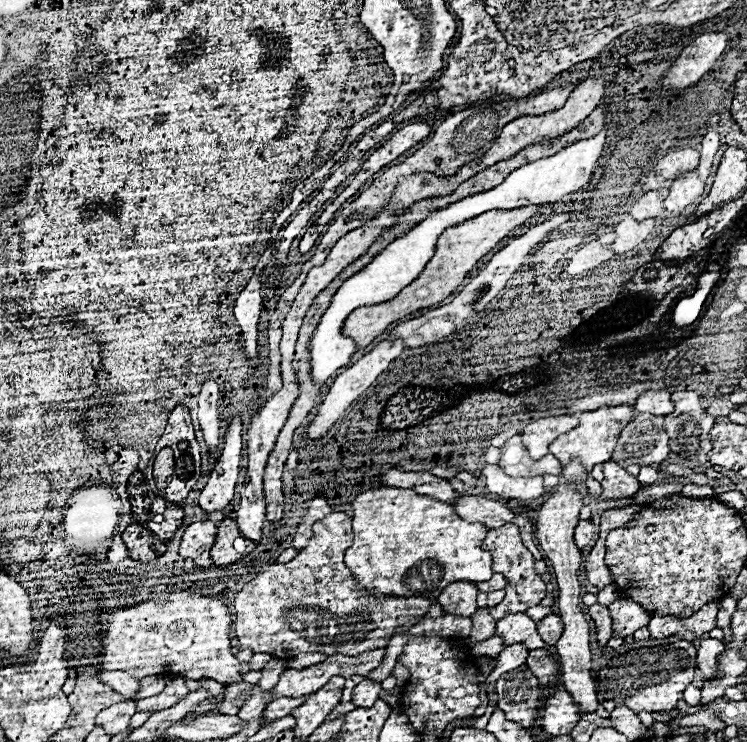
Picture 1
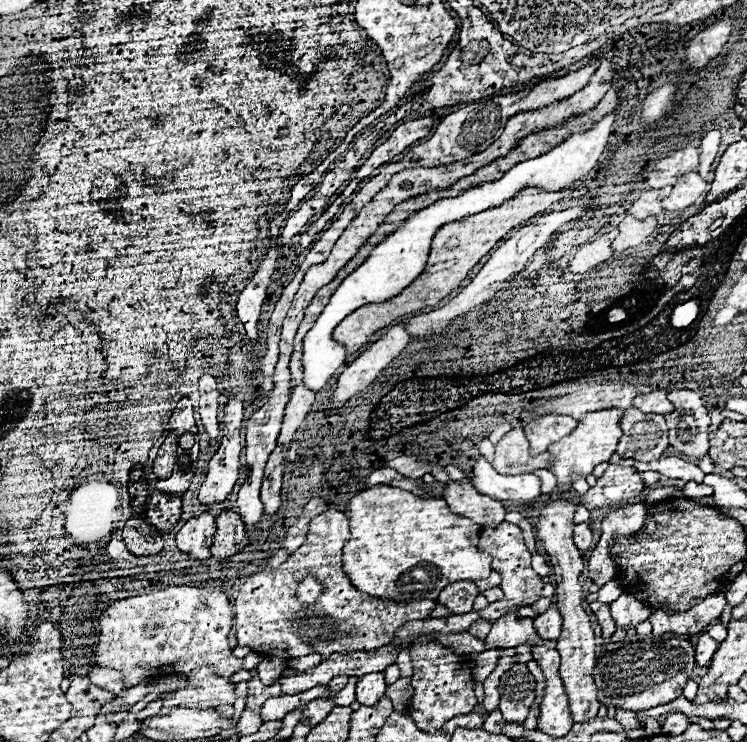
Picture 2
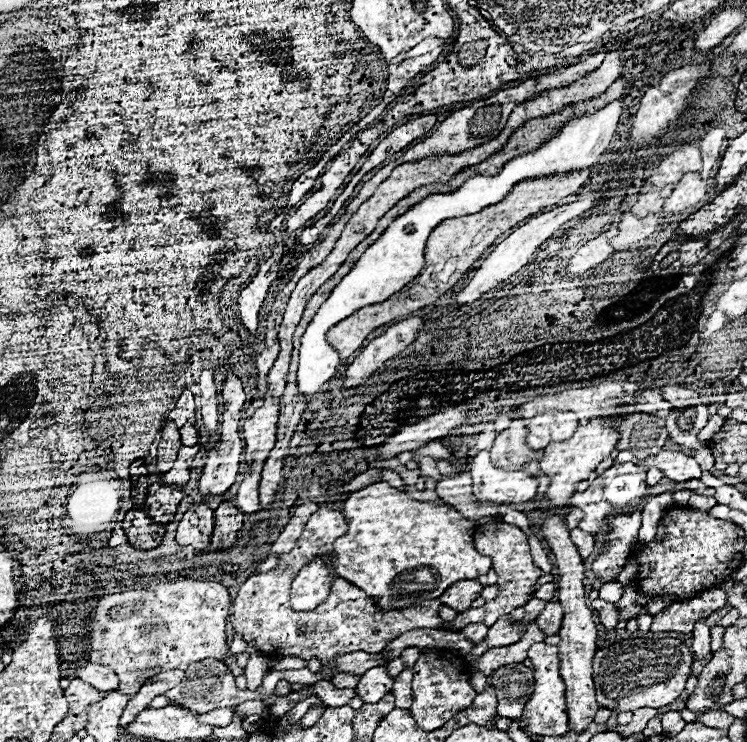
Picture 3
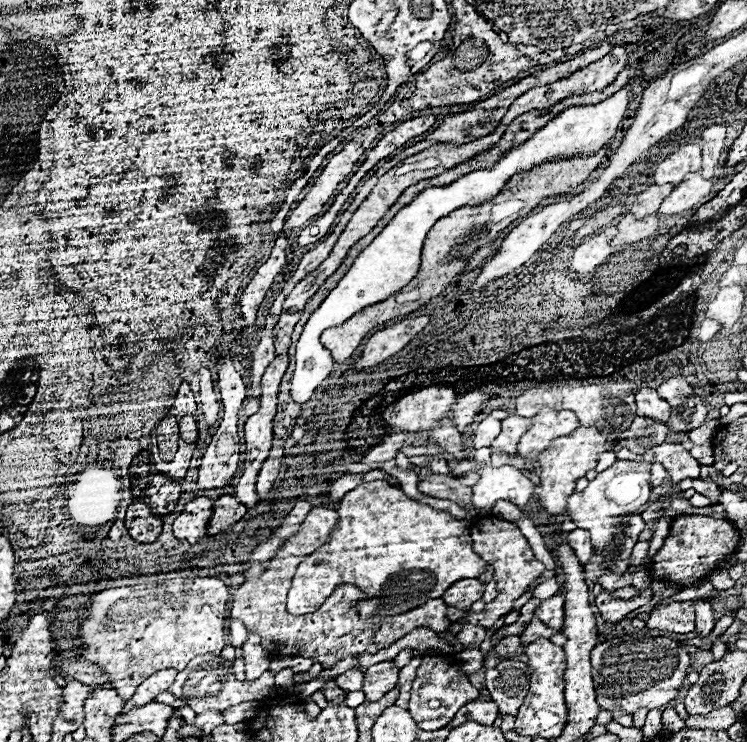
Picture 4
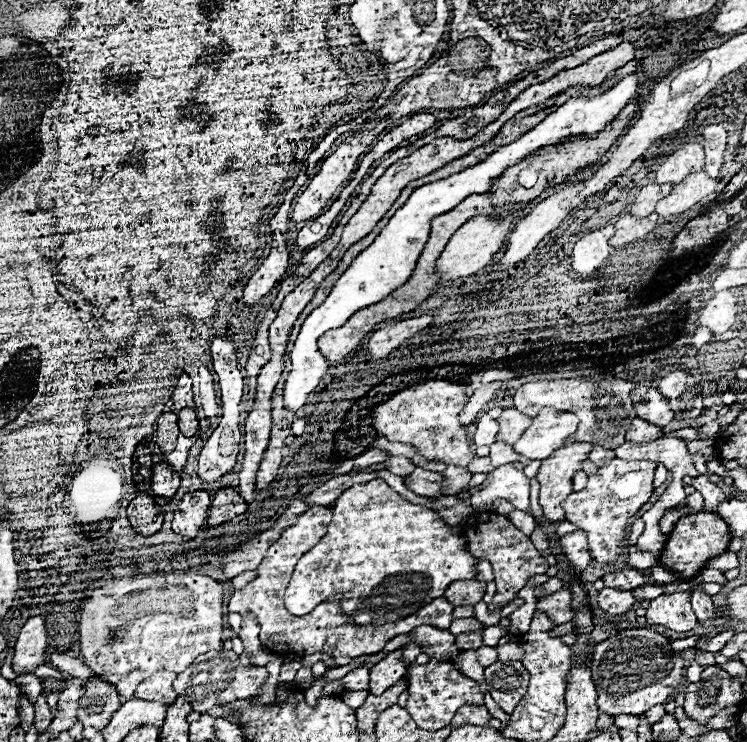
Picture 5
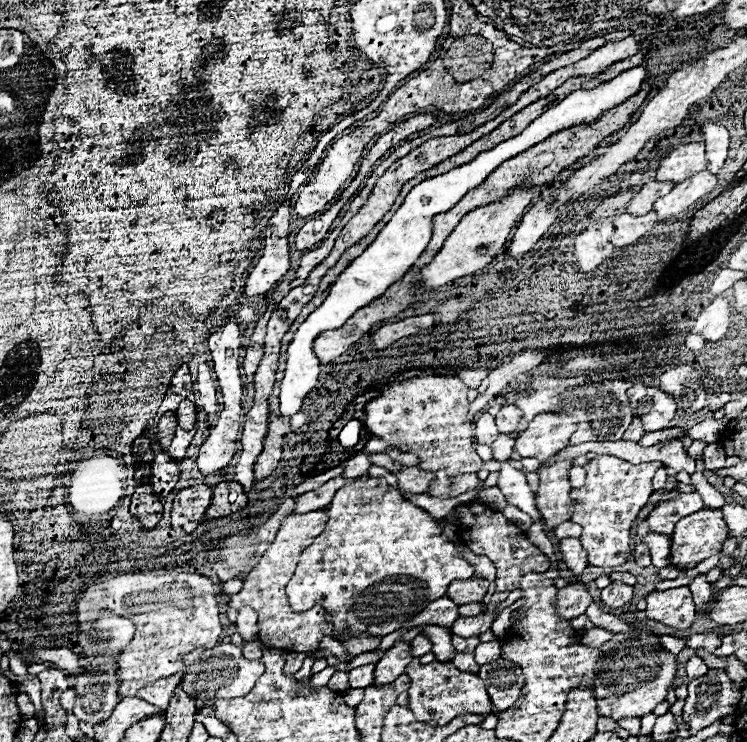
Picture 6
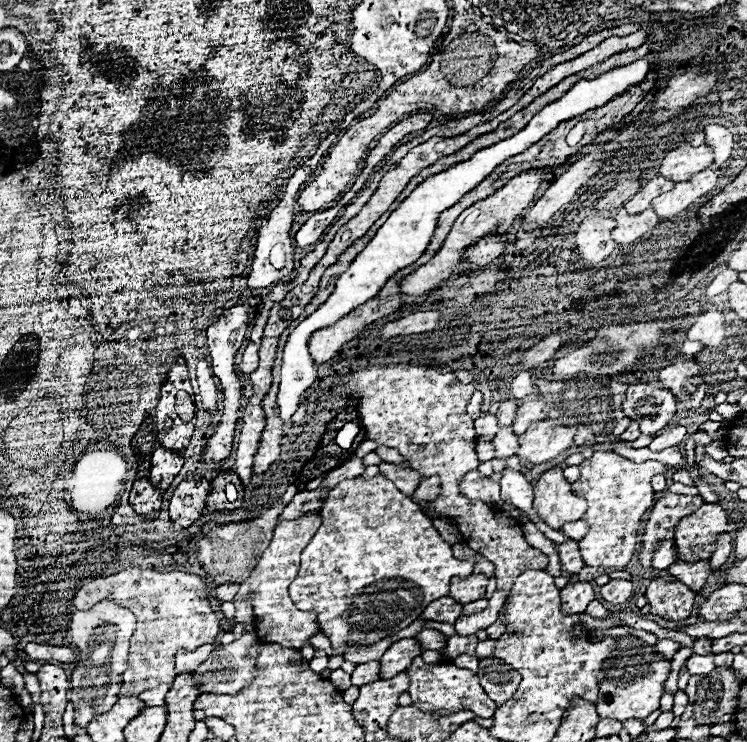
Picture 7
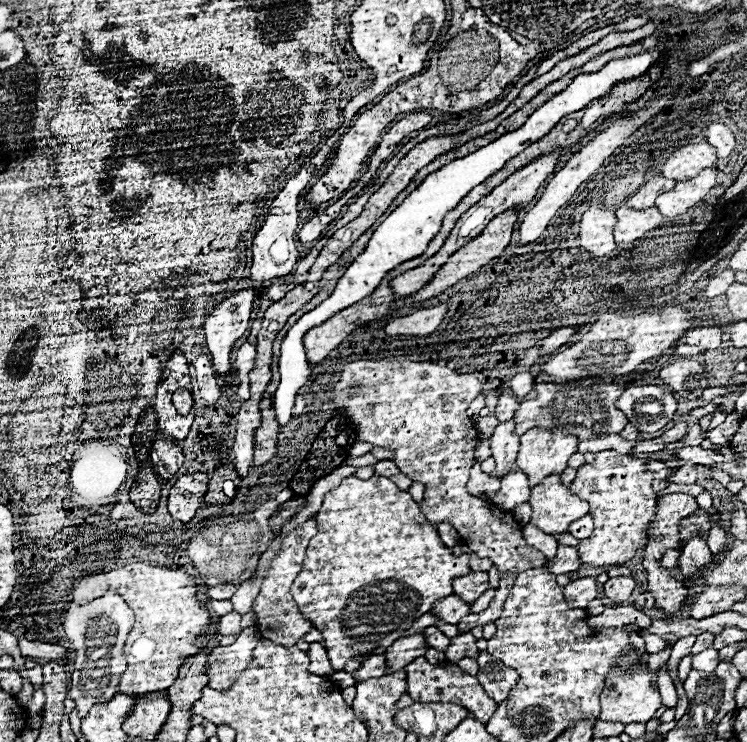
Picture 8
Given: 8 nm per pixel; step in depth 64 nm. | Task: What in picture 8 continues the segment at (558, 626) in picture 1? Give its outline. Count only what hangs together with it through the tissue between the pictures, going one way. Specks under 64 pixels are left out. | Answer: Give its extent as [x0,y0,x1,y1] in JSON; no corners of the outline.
[564,576,598,608]

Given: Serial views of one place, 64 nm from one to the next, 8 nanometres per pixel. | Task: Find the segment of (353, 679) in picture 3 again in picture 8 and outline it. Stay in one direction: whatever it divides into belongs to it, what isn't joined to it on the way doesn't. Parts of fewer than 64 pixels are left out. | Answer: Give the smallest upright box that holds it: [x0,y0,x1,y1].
[354,654,388,680]

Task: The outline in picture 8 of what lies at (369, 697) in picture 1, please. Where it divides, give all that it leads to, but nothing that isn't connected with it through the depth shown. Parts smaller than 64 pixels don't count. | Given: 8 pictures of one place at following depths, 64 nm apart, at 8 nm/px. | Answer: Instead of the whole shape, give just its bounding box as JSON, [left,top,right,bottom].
[386,634,430,672]

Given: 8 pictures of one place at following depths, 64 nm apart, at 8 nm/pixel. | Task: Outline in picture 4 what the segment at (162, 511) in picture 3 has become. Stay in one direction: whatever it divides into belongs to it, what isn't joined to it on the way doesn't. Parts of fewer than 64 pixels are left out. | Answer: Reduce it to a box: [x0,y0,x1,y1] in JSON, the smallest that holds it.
[144,472,180,516]

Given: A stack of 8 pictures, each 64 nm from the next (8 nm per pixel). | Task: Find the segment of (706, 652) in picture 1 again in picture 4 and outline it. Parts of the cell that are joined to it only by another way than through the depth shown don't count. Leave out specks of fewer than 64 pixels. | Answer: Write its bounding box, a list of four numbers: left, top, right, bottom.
[694,598,714,636]

